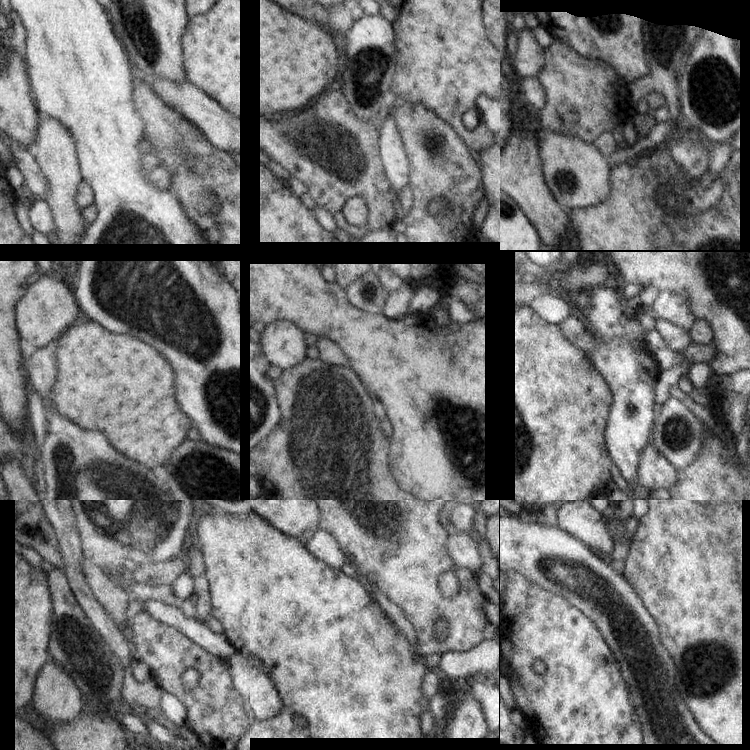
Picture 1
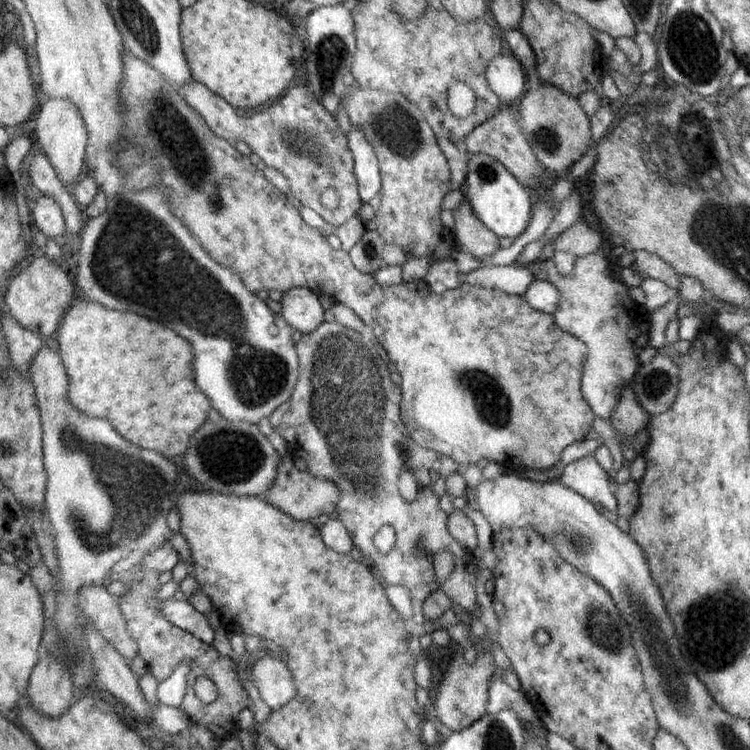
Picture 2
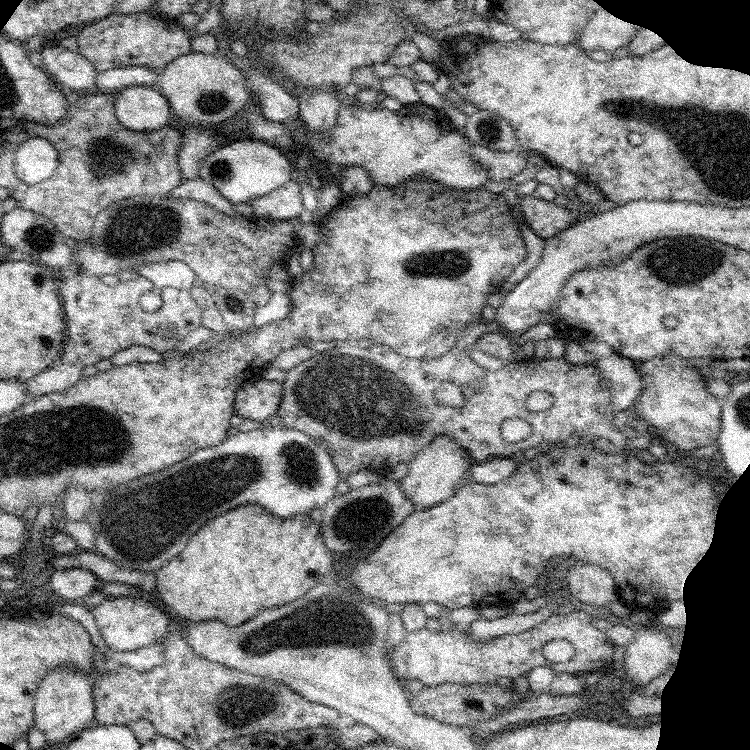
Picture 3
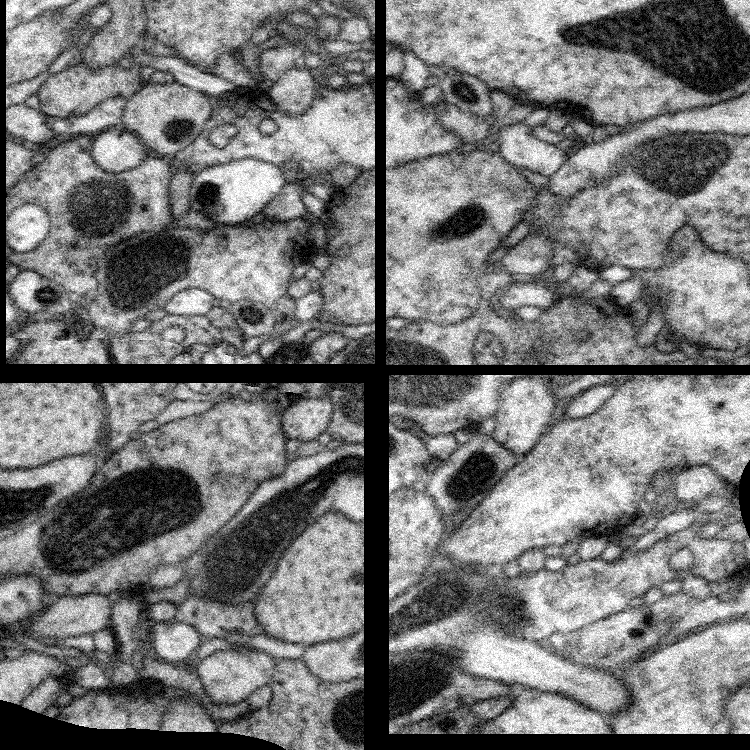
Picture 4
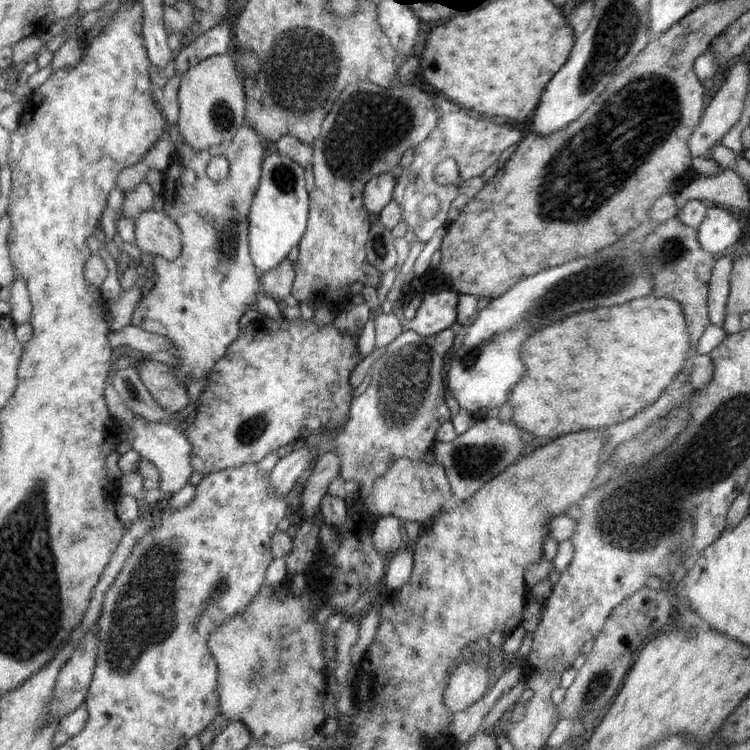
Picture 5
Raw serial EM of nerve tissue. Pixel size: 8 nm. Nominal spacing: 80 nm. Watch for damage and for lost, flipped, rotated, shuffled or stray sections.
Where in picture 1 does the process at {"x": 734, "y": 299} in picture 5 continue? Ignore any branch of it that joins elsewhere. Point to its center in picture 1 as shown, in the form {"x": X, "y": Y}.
{"x": 49, "y": 309}

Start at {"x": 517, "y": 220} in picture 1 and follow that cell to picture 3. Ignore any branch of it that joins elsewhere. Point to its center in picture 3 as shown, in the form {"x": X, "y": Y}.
{"x": 242, "y": 170}

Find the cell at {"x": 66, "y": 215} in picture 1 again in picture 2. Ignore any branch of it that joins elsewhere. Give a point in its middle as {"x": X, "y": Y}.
{"x": 59, "y": 131}

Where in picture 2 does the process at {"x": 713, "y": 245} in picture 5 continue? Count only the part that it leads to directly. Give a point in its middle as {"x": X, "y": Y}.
{"x": 46, "y": 213}

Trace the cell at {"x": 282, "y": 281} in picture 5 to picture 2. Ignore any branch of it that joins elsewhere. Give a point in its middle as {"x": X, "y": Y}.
{"x": 473, "y": 236}

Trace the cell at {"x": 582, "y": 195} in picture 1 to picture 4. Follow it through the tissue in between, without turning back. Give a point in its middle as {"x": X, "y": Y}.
{"x": 168, "y": 116}

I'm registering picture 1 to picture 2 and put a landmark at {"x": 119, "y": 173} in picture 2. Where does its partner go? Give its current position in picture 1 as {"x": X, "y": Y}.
{"x": 117, "y": 182}

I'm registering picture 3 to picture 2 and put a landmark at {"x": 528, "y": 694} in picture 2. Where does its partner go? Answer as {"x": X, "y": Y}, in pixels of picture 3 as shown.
{"x": 718, "y": 353}

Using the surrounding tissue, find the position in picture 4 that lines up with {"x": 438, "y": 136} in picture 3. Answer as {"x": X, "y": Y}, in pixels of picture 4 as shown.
{"x": 419, "y": 101}

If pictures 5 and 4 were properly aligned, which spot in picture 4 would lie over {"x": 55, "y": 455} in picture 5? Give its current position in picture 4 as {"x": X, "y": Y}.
{"x": 549, "y": 46}

